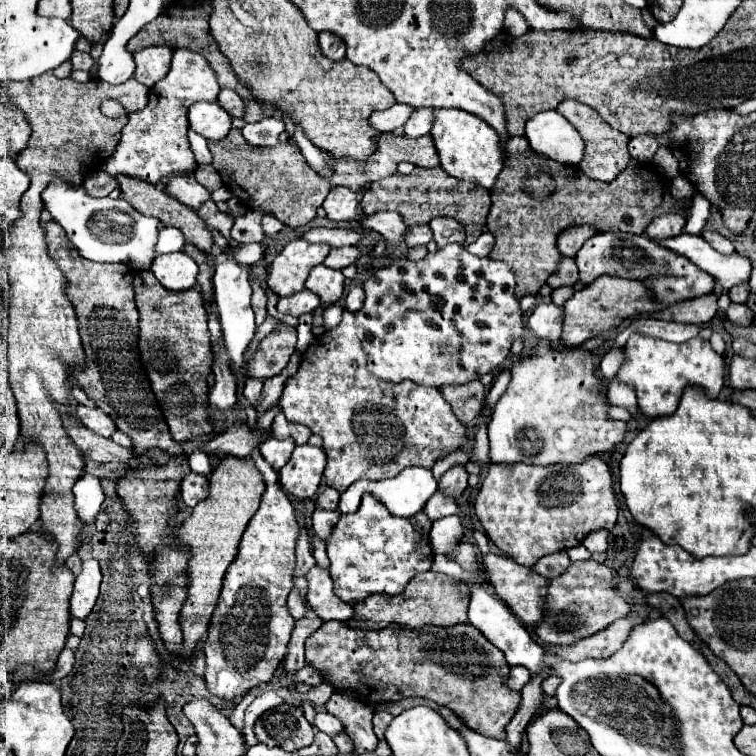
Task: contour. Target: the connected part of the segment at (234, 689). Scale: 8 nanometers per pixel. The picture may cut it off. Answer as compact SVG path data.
M253 449L249 459L257 465L265 479L265 493L259 511L251 517L239 555L229 565L219 603L211 617L203 653L207 657L205 683L207 689L221 699L239 703L241 697L255 685L267 683L277 665L287 655L287 645L293 633L295 619L287 609L287 595L293 589L297 521L287 493L279 485L279 475L261 459L259 449Z

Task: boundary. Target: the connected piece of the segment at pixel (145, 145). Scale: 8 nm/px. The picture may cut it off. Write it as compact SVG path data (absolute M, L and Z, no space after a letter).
M175 49L169 73L150 89L147 107L129 115L129 123L121 131L121 141L103 169L111 177L125 175L153 185L169 179L175 173L195 171L197 161L187 139L187 109L193 101L215 101L217 95L219 83L207 61L189 49Z

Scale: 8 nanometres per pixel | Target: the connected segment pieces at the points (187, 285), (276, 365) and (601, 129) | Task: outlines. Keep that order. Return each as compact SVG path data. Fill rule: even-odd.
M185 251L165 253L159 255L151 265L153 275L157 281L169 291L183 291L195 287L197 277L197 263L185 255Z
M295 329L269 333L259 343L259 349L257 349L257 353L249 365L251 377L267 379L267 377L279 375L285 369L285 365L289 363L291 355L295 351L295 343L297 343Z
M561 101L557 111L579 131L579 135L585 141L585 151L583 151L583 159L579 163L579 169L591 177L591 179L599 179L599 181L613 181L629 163L631 155L627 151L629 145L629 137L623 135L621 131L613 129L593 107L583 105L579 101Z

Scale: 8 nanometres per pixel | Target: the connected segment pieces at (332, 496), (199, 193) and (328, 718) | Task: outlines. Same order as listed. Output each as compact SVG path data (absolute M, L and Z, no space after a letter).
M327 487L327 489L317 497L315 507L317 507L317 509L331 509L331 511L335 511L335 509L339 507L339 493L337 493L335 489Z
M187 175L171 177L165 183L165 191L195 211L211 197L211 193L203 185L199 185L195 177L187 177Z
M317 711L315 713L315 719L313 719L313 727L327 733L327 735L337 735L343 731L343 725L337 717L333 717L331 713L327 711Z

